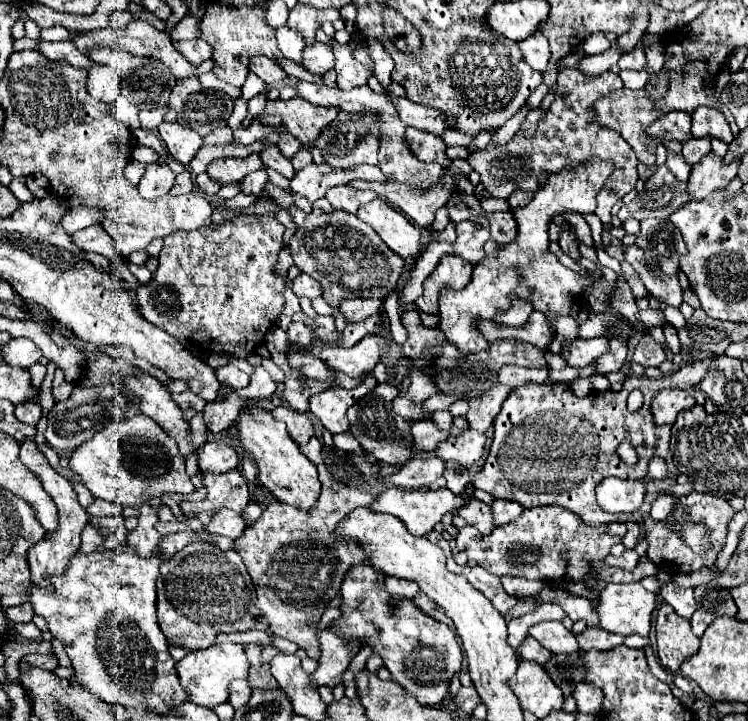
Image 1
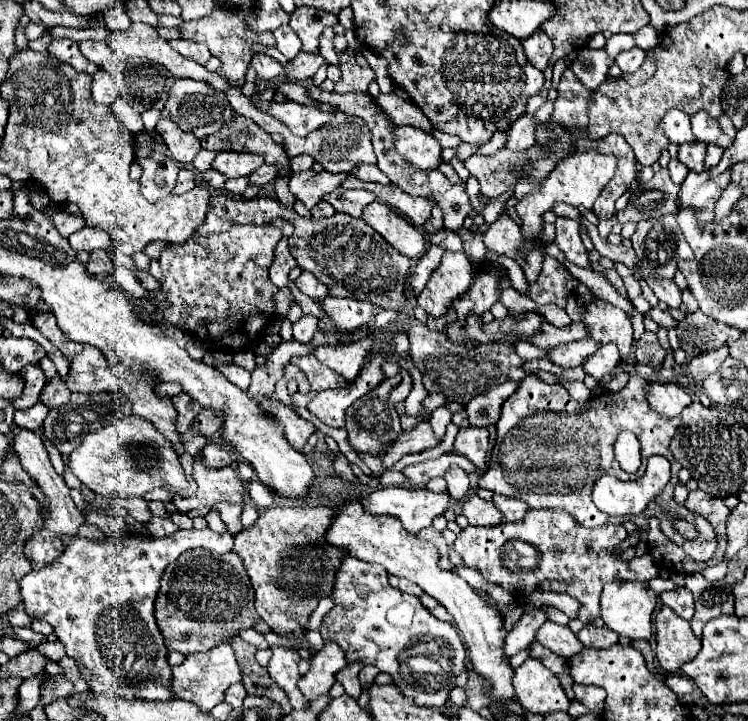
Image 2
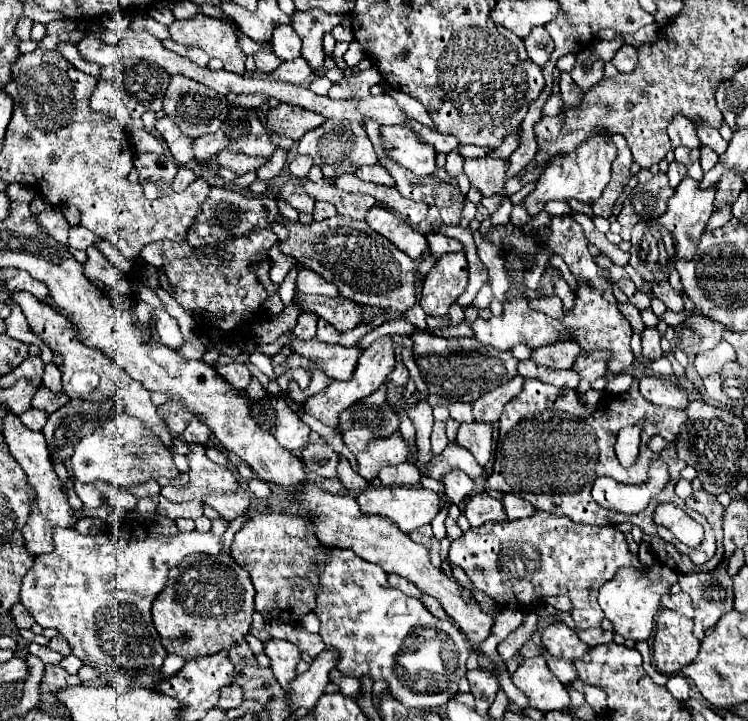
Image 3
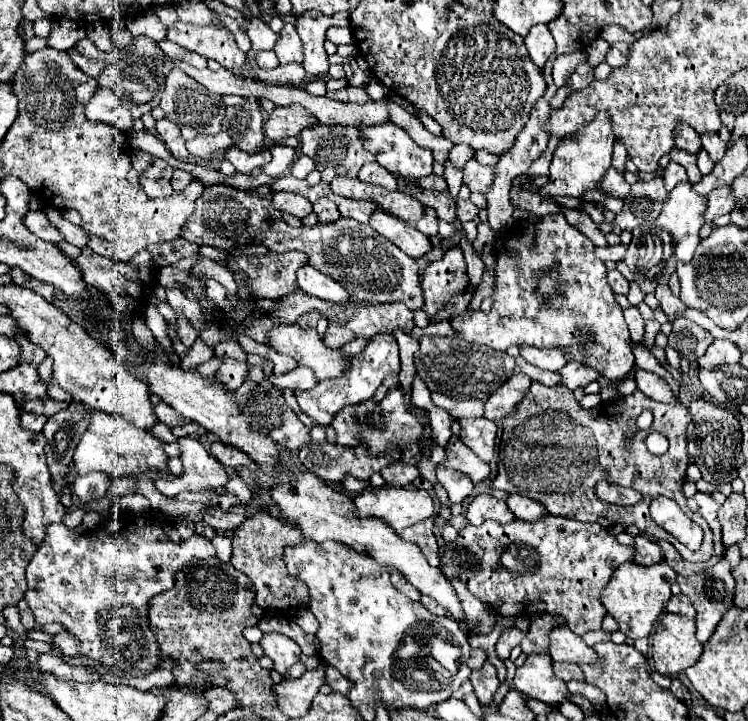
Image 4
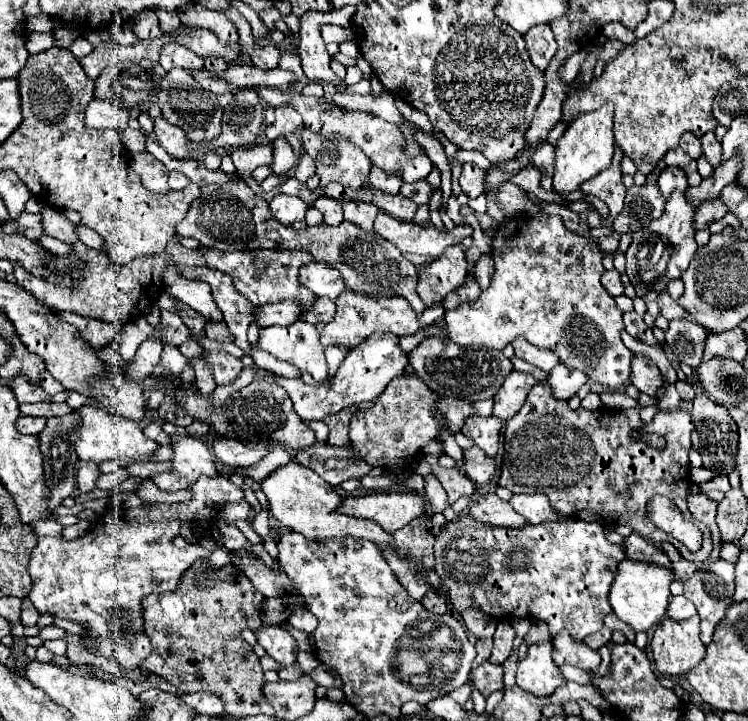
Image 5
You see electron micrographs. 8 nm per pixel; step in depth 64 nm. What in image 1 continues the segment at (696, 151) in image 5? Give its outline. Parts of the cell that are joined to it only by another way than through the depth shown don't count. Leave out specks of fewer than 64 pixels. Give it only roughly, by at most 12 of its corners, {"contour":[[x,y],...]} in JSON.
{"contour":[[668,112],[648,126],[656,140],[686,142],[690,114]]}

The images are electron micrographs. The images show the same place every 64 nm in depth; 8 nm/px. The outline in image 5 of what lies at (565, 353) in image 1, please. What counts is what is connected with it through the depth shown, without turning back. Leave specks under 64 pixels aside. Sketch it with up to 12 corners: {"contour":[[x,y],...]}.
{"contour":[[522,336],[514,342],[514,354],[536,368],[550,372],[558,356],[528,344]]}

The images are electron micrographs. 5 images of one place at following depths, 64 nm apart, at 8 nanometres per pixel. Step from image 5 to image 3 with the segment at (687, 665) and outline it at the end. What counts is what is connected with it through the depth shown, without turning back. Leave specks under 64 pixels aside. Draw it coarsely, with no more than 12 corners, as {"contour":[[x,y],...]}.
{"contour":[[660,610],[654,666],[678,674],[692,664],[700,640],[694,622]]}

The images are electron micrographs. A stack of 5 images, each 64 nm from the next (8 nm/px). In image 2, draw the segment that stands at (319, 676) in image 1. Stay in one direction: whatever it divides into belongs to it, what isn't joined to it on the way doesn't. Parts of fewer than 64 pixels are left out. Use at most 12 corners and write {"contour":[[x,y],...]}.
{"contour":[[326,642],[298,680],[304,700],[328,694],[346,666],[342,648]]}

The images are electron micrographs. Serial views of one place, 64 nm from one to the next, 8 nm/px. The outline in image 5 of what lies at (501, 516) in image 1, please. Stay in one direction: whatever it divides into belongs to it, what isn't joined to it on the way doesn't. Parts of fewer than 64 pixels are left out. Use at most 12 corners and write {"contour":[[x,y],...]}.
{"contour":[[518,494],[510,504],[530,524],[566,520],[546,496]]}

